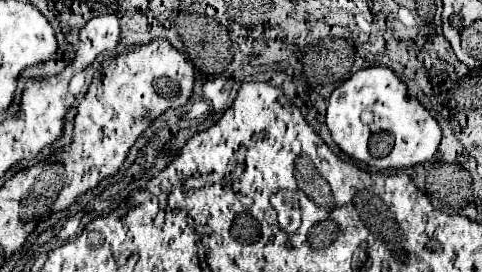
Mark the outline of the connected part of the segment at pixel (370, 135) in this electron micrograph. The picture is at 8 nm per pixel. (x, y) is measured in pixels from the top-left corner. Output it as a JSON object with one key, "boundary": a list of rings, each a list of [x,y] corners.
{"boundary":[[[387,67],[361,69],[339,85],[327,101],[325,123],[345,155],[377,171],[407,169],[425,163],[435,155],[441,143],[439,123],[419,101],[409,99],[407,85]]]}

